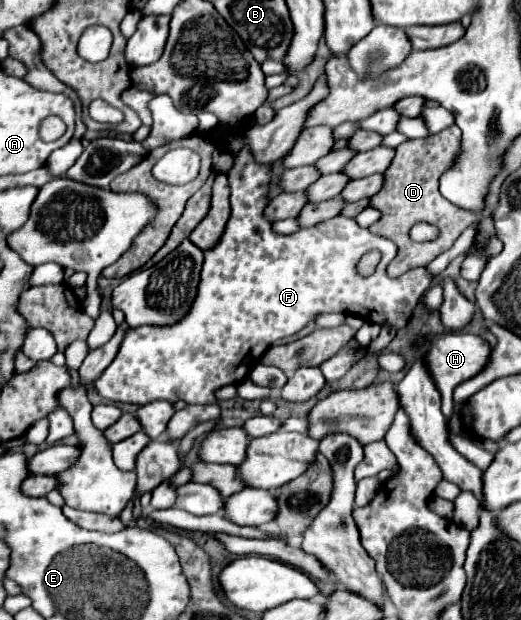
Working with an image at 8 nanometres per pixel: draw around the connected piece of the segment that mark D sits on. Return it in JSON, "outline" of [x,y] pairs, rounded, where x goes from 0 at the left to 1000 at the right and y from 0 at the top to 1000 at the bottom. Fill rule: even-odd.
{"outline":[[[868,202],[829,221],[775,227],[772,234],[760,237],[760,250],[749,260],[745,273],[737,276],[733,305],[710,318],[710,334],[726,337],[733,344],[729,356],[710,363],[710,373],[722,379],[737,379],[764,395],[764,411],[756,415],[756,421],[745,431],[749,447],[764,447],[795,431],[821,427],[833,415],[841,415],[845,408],[864,402],[898,363],[906,363],[914,356],[940,353],[940,347],[952,334],[952,311],[948,308],[937,308],[933,337],[925,337],[925,340],[898,340],[898,337],[875,334],[860,321],[852,321],[848,311],[841,308],[841,289],[848,285],[848,279],[856,279],[871,266],[871,260],[883,247],[883,237],[887,237],[887,221],[879,211],[879,202]],[[810,356],[841,366],[845,379],[837,385],[814,389],[814,392],[791,389],[787,369]]]}

